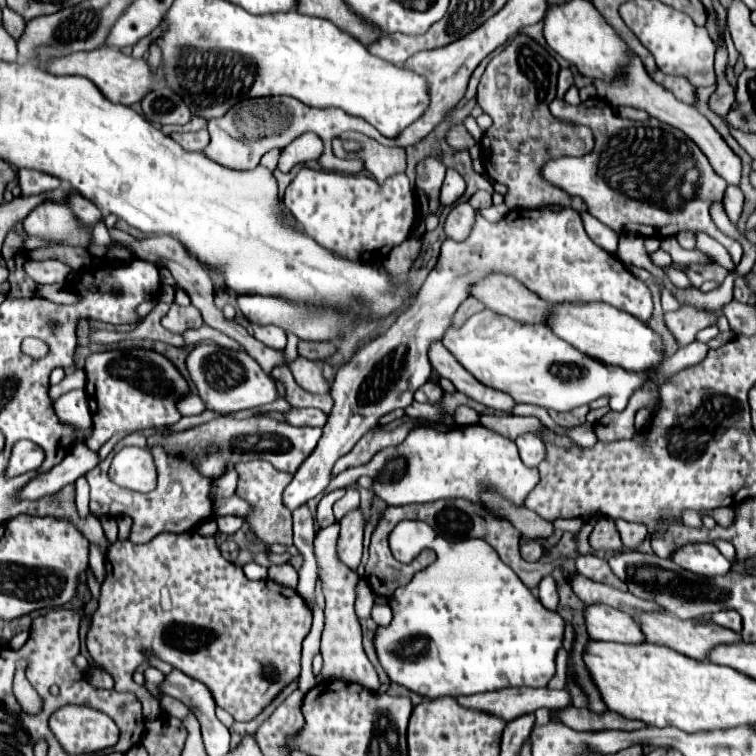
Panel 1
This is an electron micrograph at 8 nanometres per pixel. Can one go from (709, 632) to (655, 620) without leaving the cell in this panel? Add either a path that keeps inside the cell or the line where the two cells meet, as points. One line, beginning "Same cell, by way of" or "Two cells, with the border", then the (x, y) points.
Same cell, by way of (682, 637)

